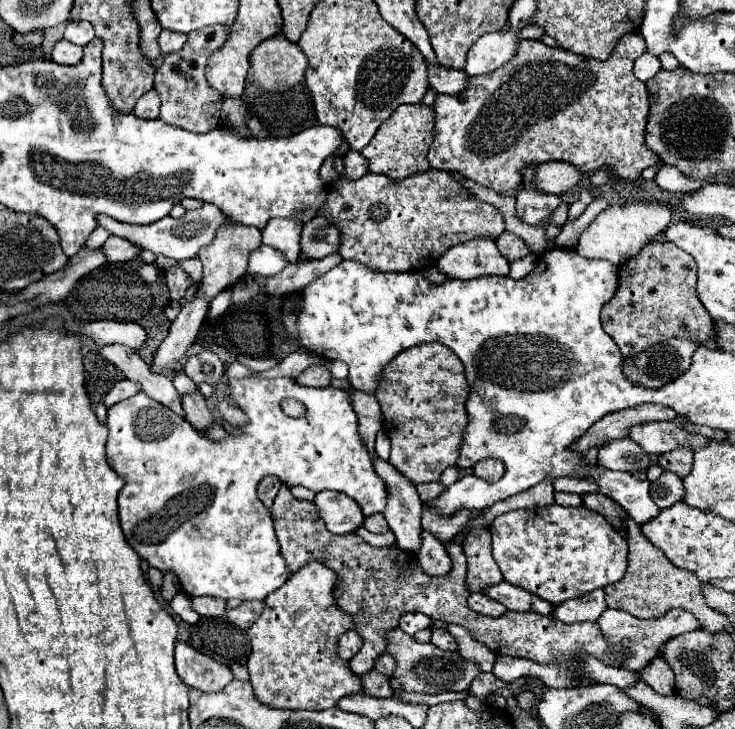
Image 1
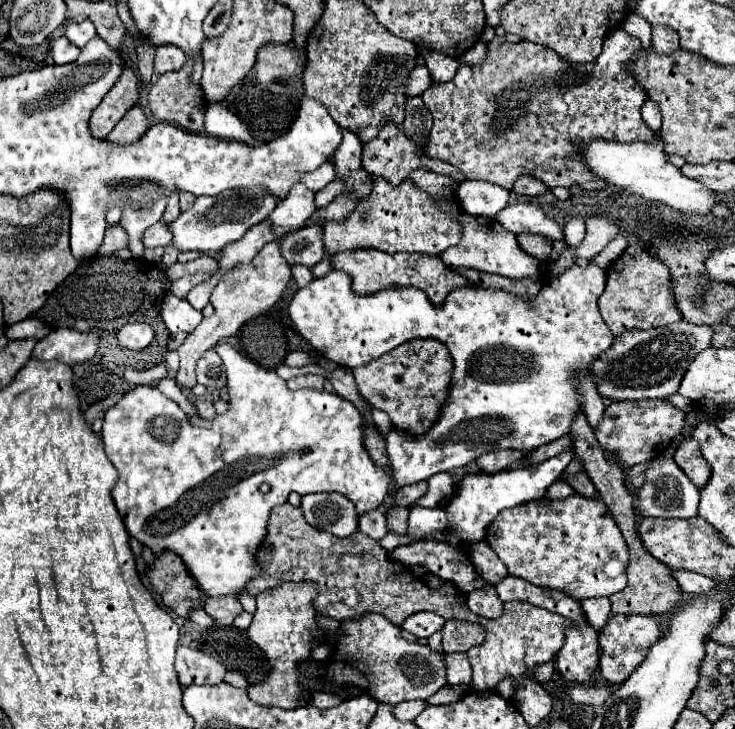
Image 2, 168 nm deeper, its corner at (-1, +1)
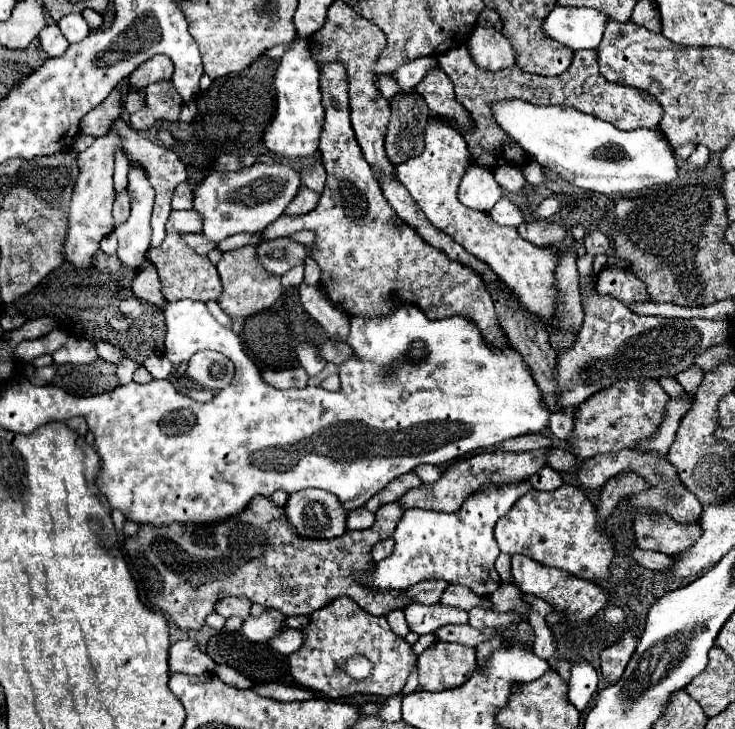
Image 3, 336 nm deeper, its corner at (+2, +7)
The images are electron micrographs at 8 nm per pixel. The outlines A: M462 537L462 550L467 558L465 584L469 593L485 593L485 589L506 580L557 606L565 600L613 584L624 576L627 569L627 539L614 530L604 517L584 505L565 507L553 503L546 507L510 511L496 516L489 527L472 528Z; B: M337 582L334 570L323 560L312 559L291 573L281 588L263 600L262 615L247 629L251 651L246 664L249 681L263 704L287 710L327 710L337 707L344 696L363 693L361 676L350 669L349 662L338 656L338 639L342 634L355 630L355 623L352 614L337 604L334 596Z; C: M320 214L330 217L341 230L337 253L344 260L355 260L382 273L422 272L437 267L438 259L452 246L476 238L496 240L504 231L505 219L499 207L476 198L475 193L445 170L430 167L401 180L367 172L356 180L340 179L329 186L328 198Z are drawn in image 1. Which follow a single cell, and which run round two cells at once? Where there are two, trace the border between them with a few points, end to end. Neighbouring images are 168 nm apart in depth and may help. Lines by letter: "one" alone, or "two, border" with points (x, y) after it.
A: two, border (489, 527), (491, 556), (504, 579)
B: one
C: one

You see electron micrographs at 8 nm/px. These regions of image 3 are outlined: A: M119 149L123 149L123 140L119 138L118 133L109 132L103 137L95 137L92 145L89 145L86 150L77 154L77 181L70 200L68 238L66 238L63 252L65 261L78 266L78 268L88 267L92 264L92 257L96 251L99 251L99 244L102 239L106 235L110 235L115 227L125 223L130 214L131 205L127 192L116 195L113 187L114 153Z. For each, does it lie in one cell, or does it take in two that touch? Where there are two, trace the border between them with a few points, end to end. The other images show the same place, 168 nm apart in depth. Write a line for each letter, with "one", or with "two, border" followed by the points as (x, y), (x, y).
A: two, border (117, 195), (111, 208), (111, 216), (115, 226)

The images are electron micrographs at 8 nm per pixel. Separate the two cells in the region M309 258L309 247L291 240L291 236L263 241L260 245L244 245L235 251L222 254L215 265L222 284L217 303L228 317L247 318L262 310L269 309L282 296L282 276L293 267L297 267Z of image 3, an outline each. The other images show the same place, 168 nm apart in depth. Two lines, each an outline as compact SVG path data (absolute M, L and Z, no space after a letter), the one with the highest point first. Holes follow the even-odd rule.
M291 236L263 241L258 245L257 255L266 272L274 276L284 276L309 258L309 247L291 240Z
M244 245L235 251L222 254L220 261L215 265L222 284L217 303L228 317L234 320L237 317L247 318L262 310L269 309L282 296L282 276L274 276L266 272L257 255L258 245Z

